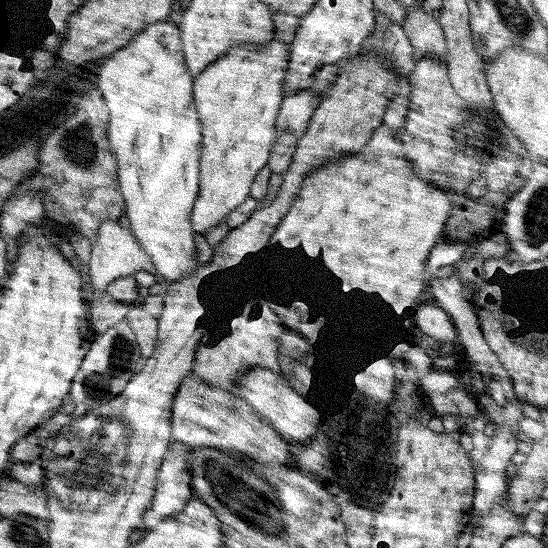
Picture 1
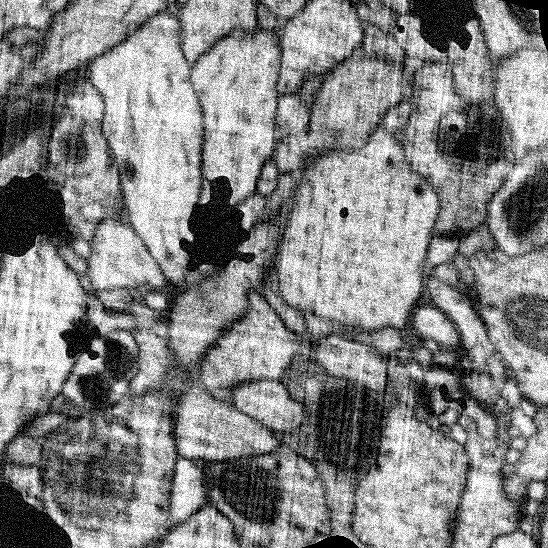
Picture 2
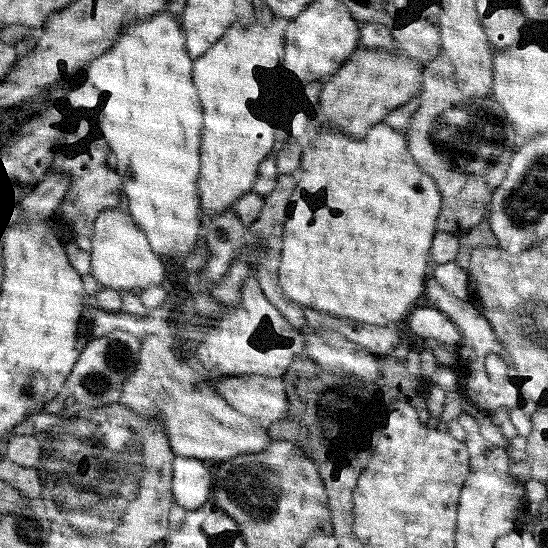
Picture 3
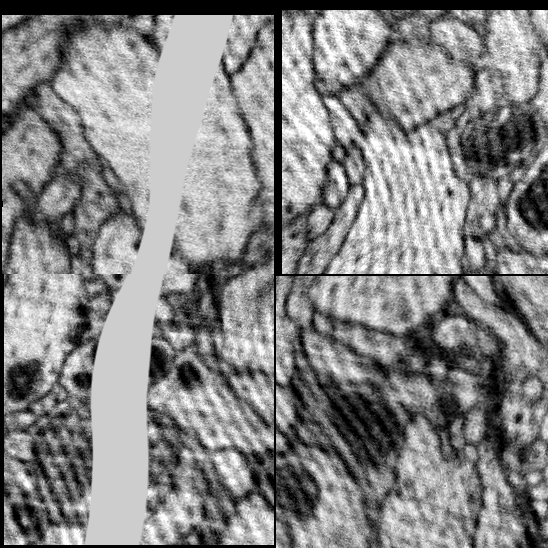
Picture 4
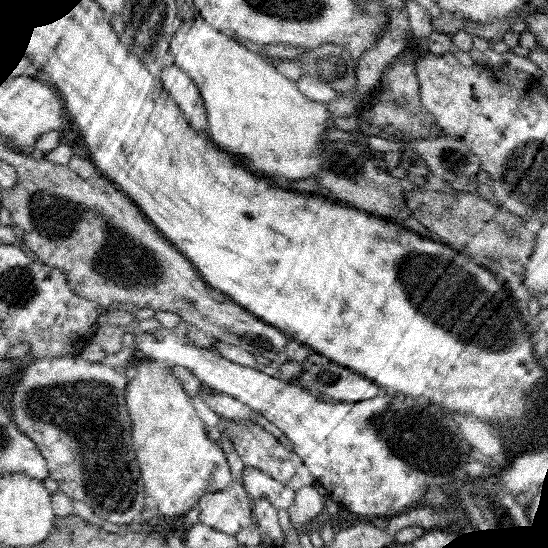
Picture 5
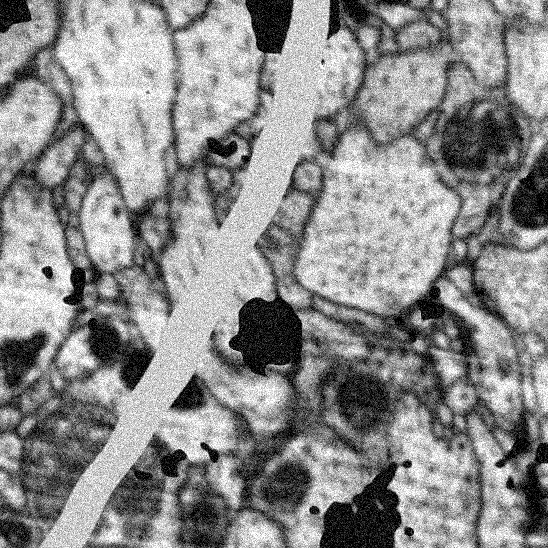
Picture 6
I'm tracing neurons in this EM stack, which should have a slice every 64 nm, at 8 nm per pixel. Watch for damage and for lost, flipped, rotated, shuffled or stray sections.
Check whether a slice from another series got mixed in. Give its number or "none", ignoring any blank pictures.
5

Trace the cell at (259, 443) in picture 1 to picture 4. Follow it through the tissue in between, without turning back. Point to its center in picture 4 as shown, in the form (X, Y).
(215, 415)

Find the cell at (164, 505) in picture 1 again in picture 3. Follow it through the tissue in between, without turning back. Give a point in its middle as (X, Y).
(192, 481)

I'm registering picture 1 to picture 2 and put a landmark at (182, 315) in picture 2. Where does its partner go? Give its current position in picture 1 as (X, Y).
(178, 298)

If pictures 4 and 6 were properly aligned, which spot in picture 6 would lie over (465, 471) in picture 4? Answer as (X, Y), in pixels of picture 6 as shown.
(461, 446)

